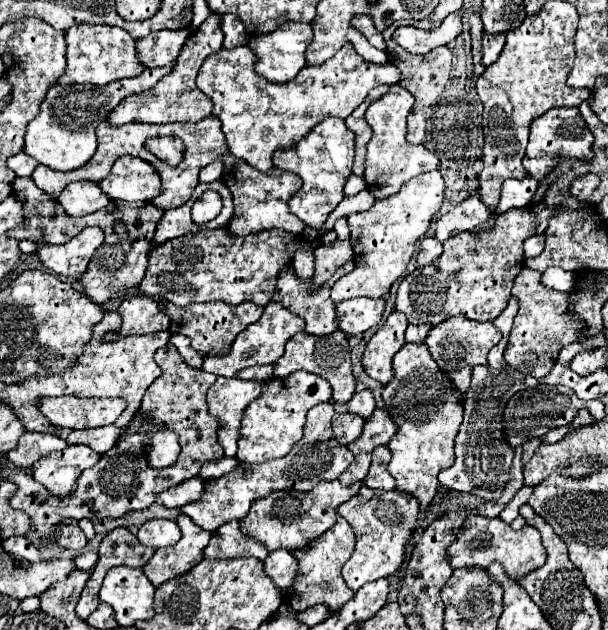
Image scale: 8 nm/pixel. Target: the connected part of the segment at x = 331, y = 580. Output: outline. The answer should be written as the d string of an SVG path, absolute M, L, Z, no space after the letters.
M338 518L338 522L328 532L324 532L322 536L318 536L308 544L308 550L296 550L294 558L298 560L298 572L292 588L282 594L282 602L288 604L294 612L302 612L304 608L316 604L326 604L330 614L340 612L340 608L354 596L354 592L346 586L340 574L344 562L352 556L354 546L356 546L356 536L350 524L344 518Z

